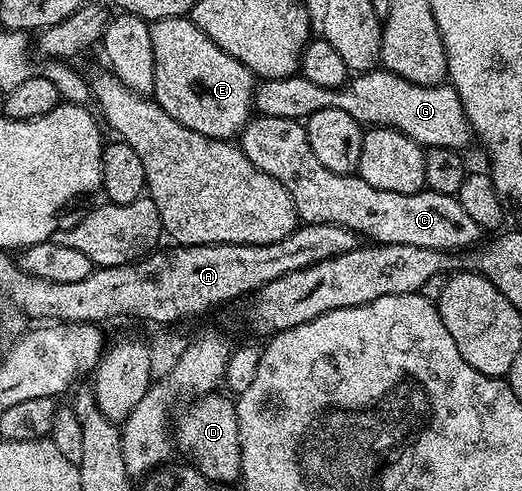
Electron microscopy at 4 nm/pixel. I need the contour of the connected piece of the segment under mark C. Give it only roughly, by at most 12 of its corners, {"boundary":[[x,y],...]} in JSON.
{"boundary":[[293,119],[237,144],[289,191],[300,222],[381,245],[466,251],[458,196],[381,191],[329,171]]}

